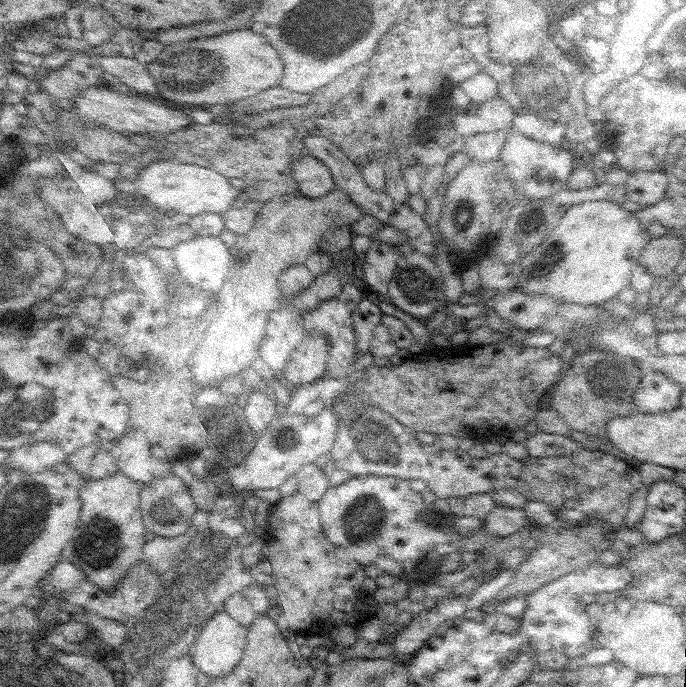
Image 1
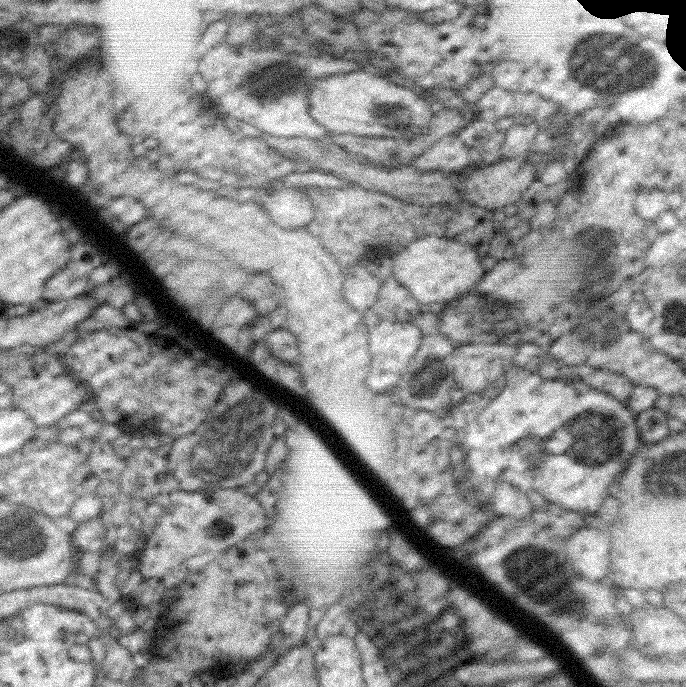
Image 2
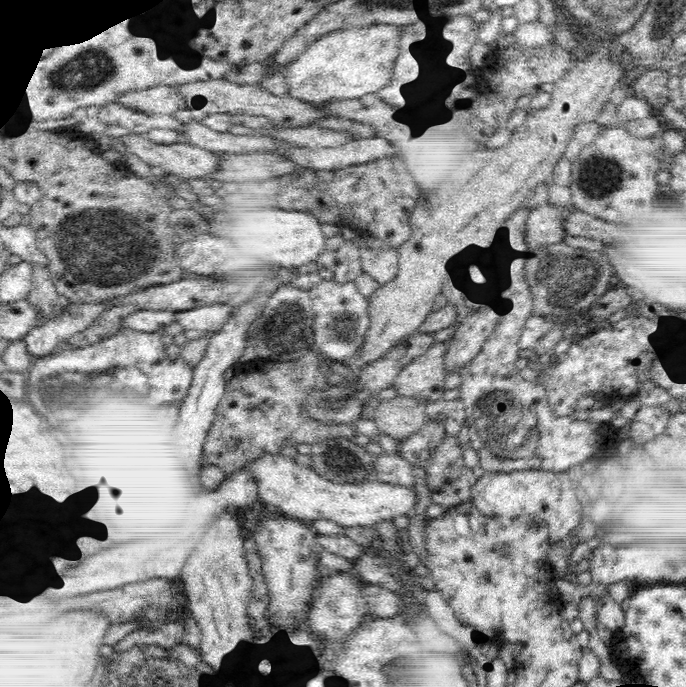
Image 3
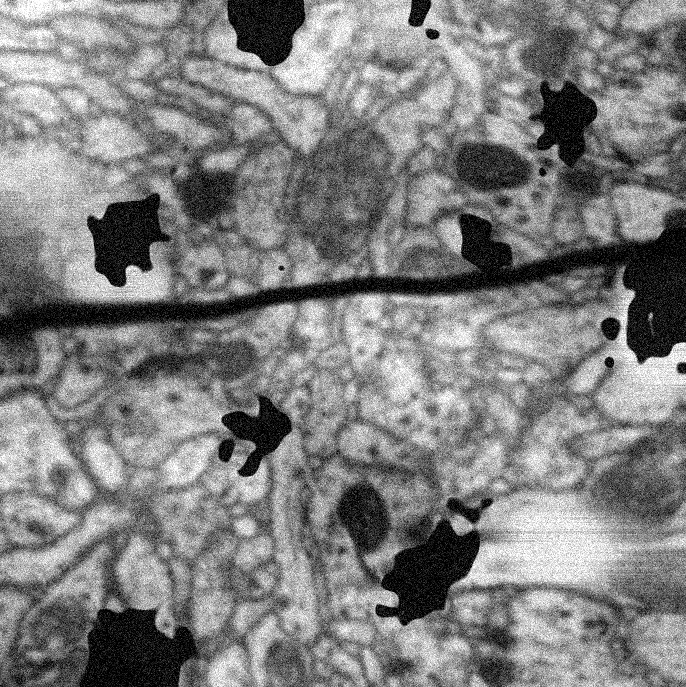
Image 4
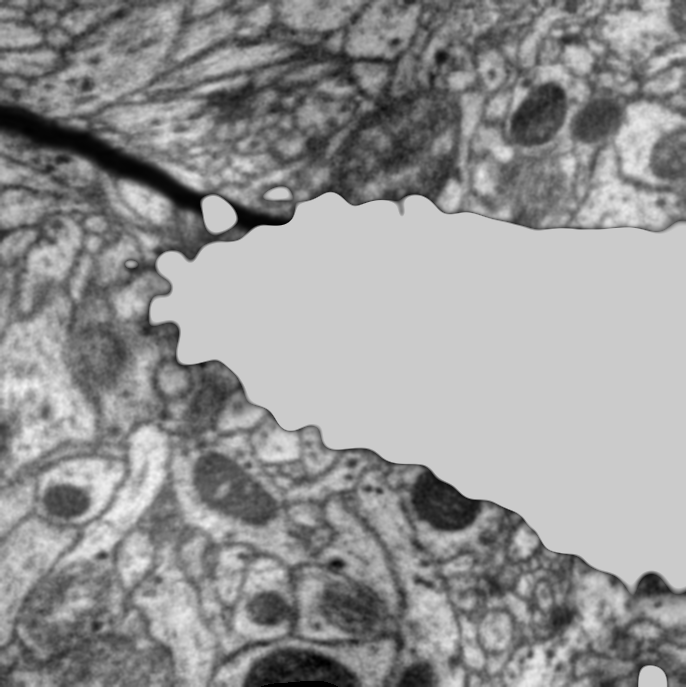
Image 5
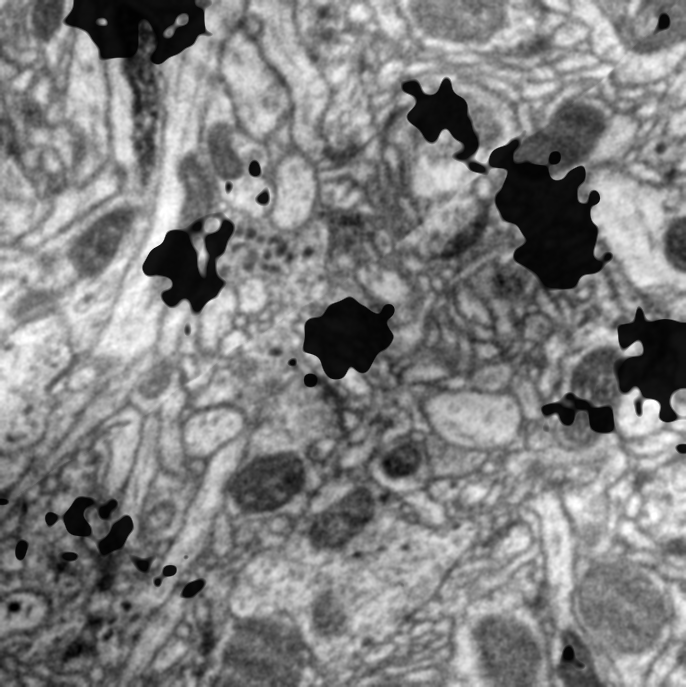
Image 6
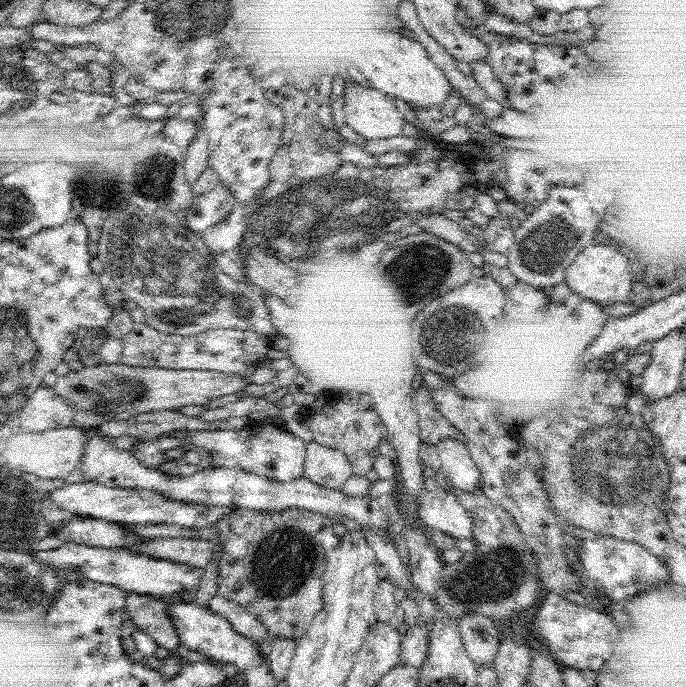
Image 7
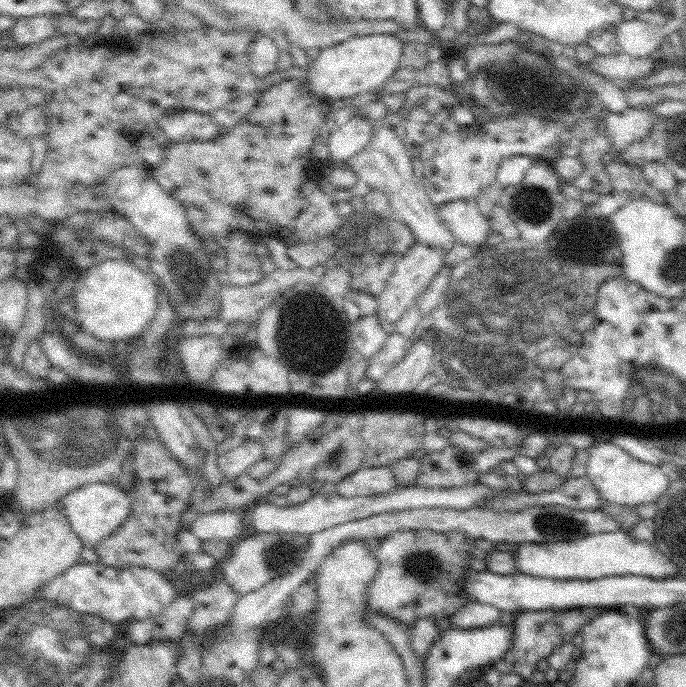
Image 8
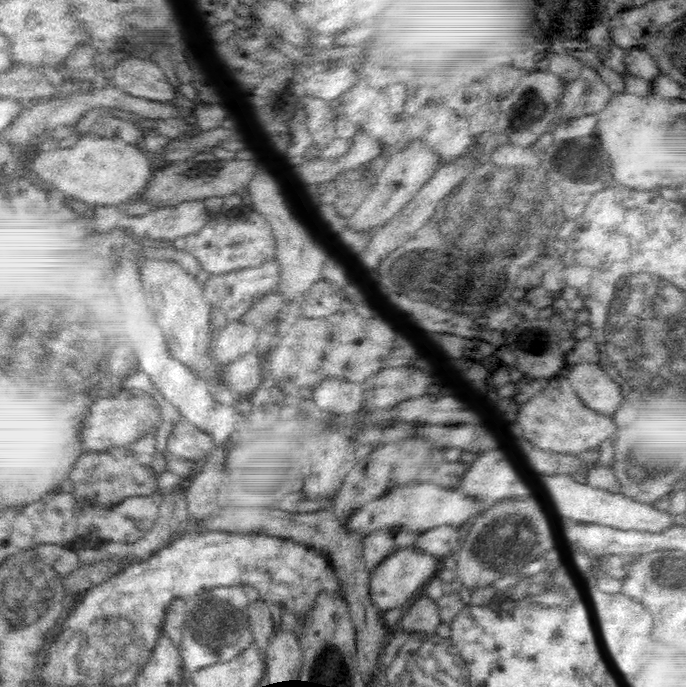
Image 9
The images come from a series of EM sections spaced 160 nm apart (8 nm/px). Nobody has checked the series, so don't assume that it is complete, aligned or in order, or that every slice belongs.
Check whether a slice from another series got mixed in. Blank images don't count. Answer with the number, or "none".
6

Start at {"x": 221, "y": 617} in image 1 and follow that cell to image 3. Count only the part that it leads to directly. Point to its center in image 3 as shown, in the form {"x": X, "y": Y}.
{"x": 383, "y": 663}

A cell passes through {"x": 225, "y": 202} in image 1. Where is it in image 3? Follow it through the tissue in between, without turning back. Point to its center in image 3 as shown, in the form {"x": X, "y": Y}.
{"x": 283, "y": 238}

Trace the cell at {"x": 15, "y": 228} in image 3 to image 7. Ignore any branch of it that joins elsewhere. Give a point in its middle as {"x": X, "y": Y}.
{"x": 663, "y": 317}

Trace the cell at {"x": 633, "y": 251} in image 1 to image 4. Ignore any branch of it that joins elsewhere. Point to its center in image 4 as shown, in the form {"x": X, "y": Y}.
{"x": 655, "y": 221}

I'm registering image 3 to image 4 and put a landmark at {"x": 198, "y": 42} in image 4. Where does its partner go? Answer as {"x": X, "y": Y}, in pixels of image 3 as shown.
{"x": 291, "y": 81}

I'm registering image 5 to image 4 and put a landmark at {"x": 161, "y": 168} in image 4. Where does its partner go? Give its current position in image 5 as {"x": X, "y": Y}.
{"x": 187, "y": 145}

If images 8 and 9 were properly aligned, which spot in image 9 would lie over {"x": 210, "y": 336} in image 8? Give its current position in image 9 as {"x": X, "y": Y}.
{"x": 207, "y": 195}

